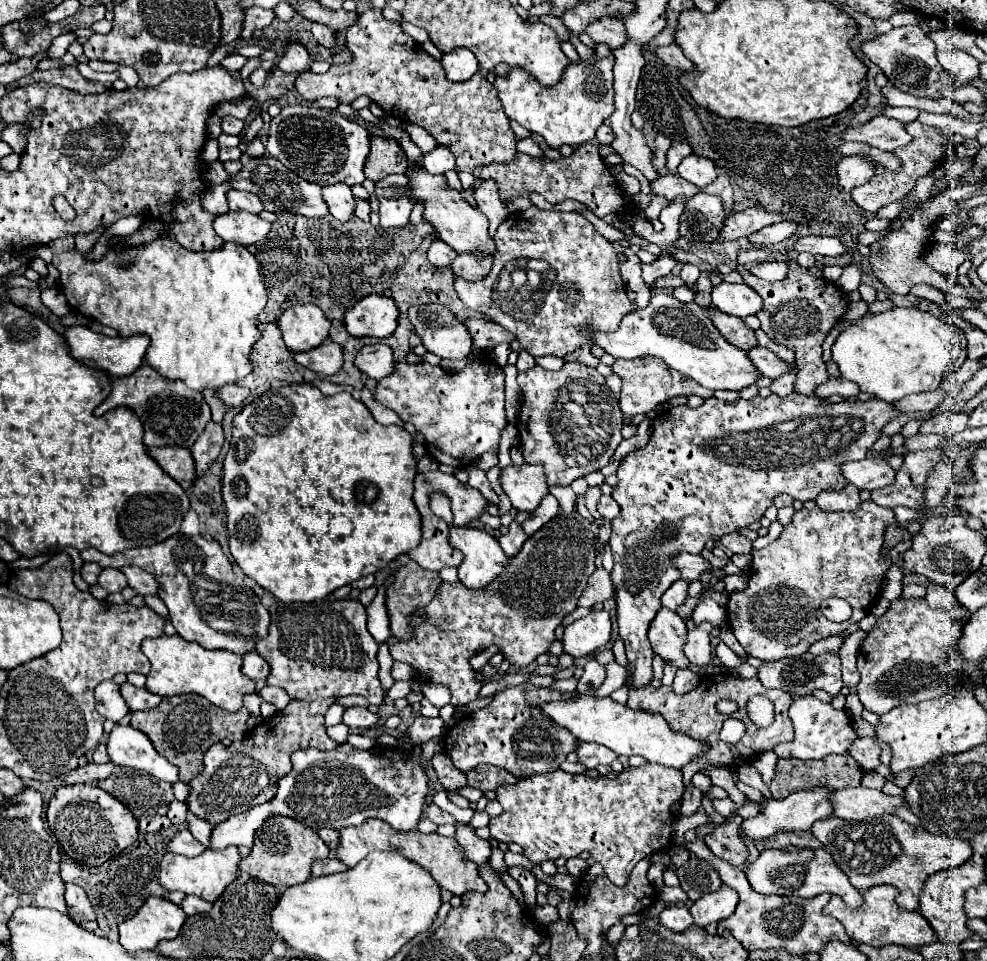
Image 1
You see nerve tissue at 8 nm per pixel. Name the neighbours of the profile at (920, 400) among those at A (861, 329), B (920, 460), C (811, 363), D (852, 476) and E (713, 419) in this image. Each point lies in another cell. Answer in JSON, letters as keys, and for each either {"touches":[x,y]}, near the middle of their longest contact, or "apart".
{"A":{"touches":[913,394]},"B":"apart","C":"apart","D":"apart","E":{"touches":[894,408]}}

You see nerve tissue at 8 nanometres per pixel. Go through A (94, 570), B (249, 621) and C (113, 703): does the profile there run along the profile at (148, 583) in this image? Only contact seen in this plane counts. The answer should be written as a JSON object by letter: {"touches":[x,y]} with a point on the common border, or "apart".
{"A":"apart","B":{"touches":[145,571]},"C":"apart"}

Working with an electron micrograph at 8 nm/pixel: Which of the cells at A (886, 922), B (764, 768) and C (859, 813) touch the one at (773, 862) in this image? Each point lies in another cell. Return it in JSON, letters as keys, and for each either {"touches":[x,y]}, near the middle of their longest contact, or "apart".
{"A":{"touches":[844,903]},"B":"apart","C":"apart"}

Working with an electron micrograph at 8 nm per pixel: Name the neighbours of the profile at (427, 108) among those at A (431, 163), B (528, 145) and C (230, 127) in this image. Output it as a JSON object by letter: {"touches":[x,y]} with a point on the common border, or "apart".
{"A":{"touches":[451,153]},"B":{"touches":[516,146]},"C":"apart"}

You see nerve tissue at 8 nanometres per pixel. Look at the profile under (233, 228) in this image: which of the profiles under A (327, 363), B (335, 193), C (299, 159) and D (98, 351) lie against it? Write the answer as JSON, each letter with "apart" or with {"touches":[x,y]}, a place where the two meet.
{"A":"apart","B":"apart","C":"apart","D":"apart"}

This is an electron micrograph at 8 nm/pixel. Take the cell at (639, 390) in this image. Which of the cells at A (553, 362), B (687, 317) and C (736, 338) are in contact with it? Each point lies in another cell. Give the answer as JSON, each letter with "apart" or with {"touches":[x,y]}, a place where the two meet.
{"A":"apart","B":{"touches":[669,367]},"C":"apart"}

